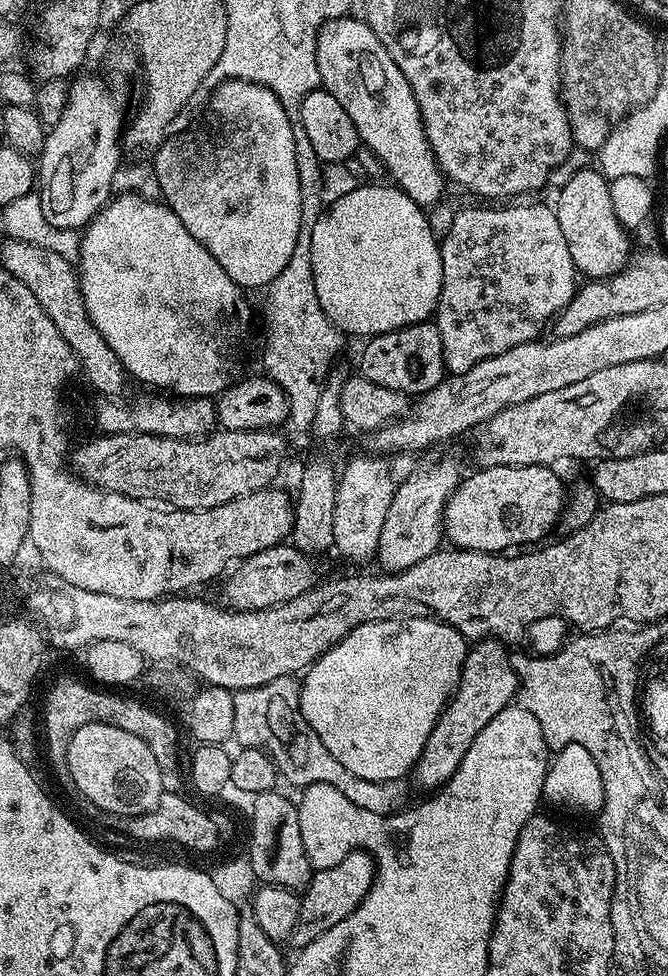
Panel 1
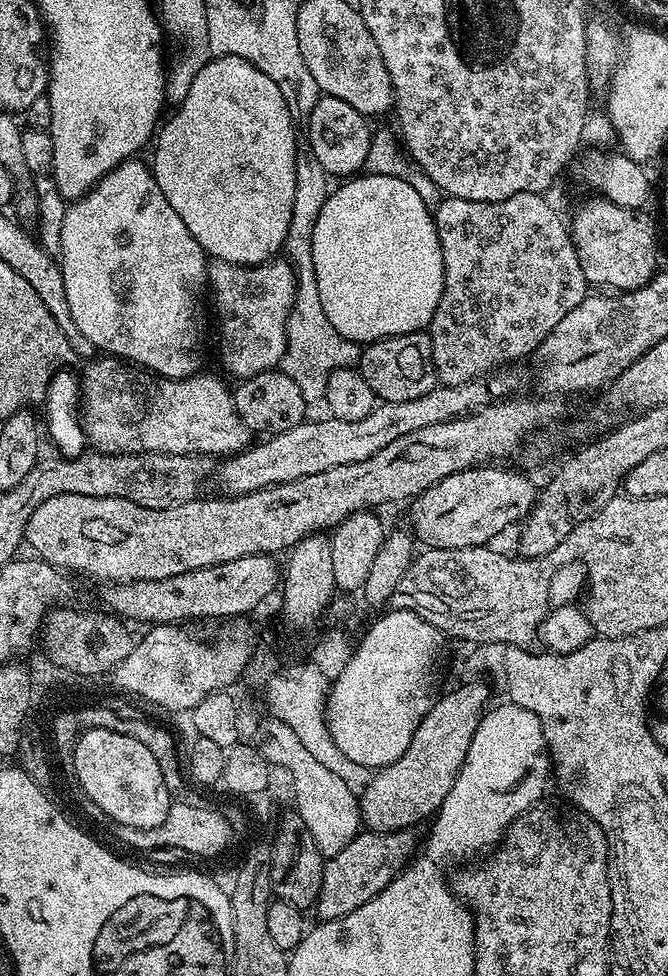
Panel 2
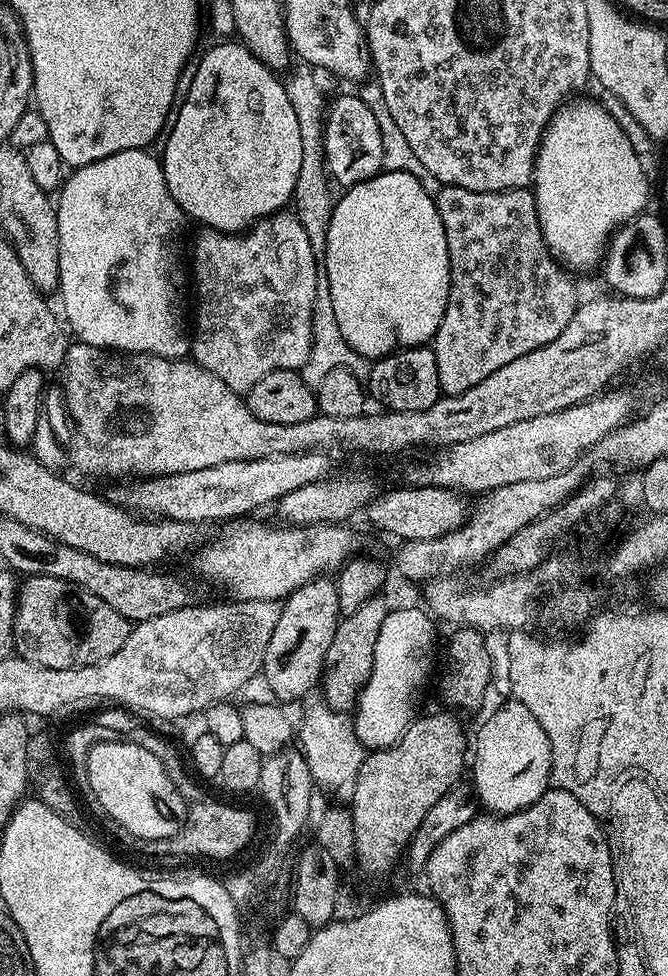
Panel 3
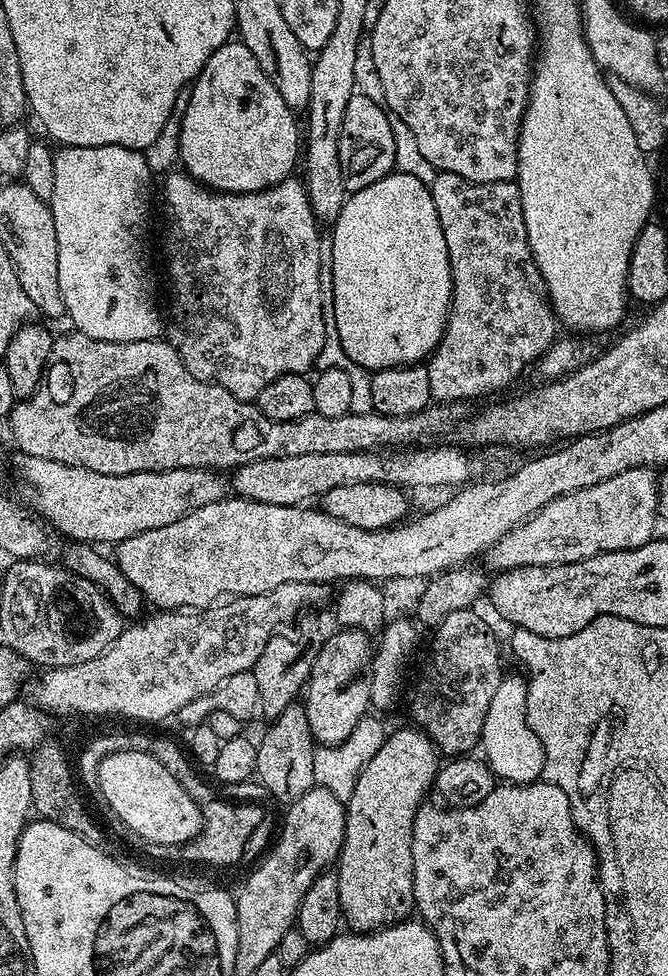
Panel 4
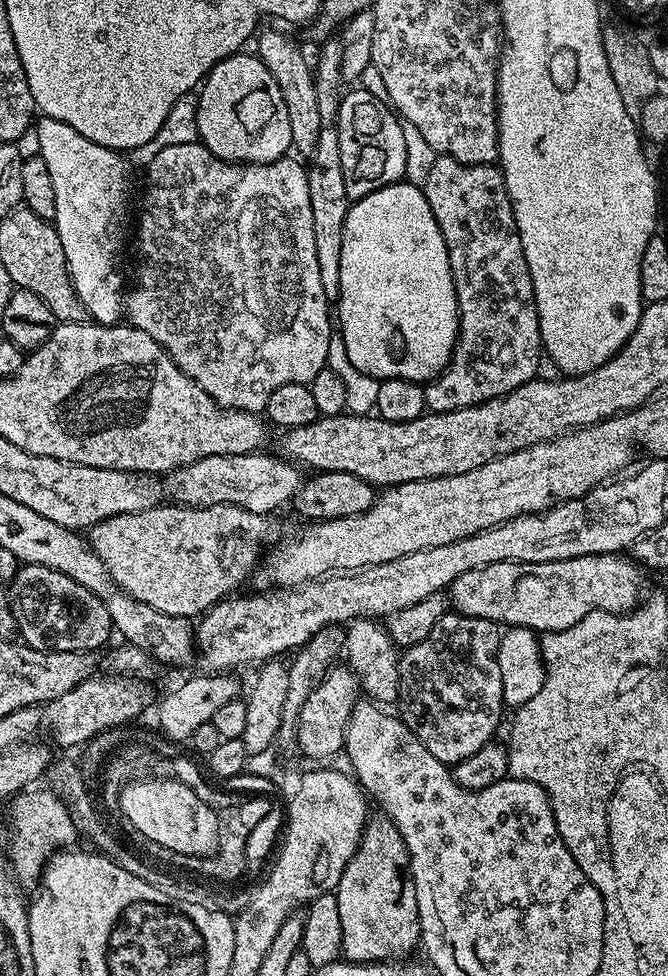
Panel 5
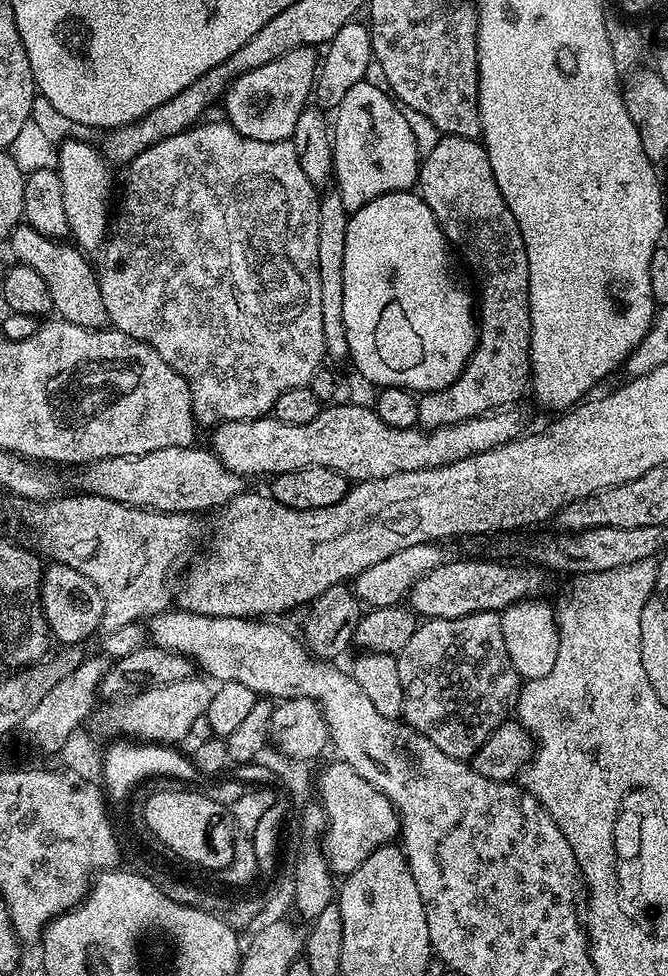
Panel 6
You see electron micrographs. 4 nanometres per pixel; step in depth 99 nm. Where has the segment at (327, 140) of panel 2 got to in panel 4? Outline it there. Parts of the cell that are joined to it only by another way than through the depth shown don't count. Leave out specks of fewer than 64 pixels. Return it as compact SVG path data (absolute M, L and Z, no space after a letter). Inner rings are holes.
M354 94L346 105L346 118L342 118L342 138L338 146L338 158L342 158L344 185L349 193L362 190L383 176L389 175L396 167L394 158L394 127L389 113L370 98Z

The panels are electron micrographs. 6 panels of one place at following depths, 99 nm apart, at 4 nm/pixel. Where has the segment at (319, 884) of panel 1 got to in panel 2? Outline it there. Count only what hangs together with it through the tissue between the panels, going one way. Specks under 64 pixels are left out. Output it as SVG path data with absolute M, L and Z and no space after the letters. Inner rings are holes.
M362 830L342 850L331 853L324 861L322 874L322 890L314 905L316 920L340 920L346 914L358 910L358 906L366 906L370 898L374 898L388 883L403 872L406 865L417 855L418 840L408 830L396 830L391 834L381 834L376 830Z

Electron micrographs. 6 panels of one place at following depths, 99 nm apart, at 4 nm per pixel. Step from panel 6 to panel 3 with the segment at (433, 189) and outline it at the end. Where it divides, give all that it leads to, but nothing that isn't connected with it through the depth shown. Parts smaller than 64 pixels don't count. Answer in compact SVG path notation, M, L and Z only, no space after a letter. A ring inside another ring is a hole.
M445 184L434 199L438 218L442 218L442 230L446 230L450 290L448 305L430 347L438 362L441 393L453 396L470 390L470 386L478 386L482 378L490 378L494 370L502 370L502 366L514 362L514 358L522 358L522 354L530 354L530 350L554 342L554 338L566 330L570 318L574 318L578 299L573 273L552 257L542 238L536 196L531 187L479 192Z

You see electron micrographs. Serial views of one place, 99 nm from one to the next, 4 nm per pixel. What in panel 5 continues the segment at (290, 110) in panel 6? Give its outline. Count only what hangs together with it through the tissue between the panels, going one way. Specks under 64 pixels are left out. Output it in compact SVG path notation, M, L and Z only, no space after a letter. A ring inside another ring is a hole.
M237 54L228 56L222 62L210 69L208 75L204 77L202 83L199 85L198 93L200 97L196 100L196 132L199 143L205 144L207 148L219 160L230 160L233 162L243 162L245 164L269 164L275 160L279 160L281 156L289 155L292 148L292 139L290 138L290 114L286 114L286 102L282 102L282 90L278 88L278 82L274 78L274 74L270 74L270 70L260 60L259 55L251 54L252 56L244 56L245 54Z

